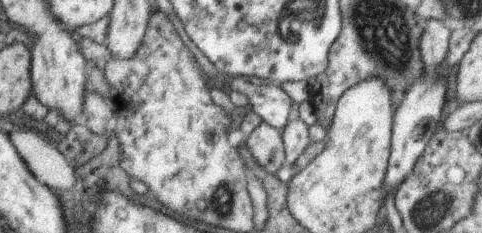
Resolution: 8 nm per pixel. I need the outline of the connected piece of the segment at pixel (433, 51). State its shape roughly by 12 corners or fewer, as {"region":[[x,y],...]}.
{"region":[[427,20],[423,64],[438,67],[449,52],[452,25]]}

